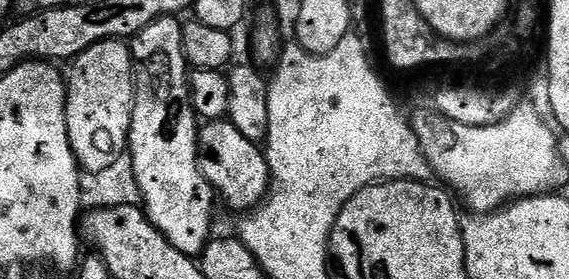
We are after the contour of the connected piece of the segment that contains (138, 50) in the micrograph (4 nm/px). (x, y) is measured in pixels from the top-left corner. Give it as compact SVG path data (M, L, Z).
M179 17L155 18L131 39L132 64L136 79L136 107L132 110L132 130L128 146L133 162L134 176L140 185L142 209L153 225L178 248L189 256L203 255L212 230L212 198L214 191L200 169L198 157L198 115L192 109L190 97L190 67L182 48L182 22Z

